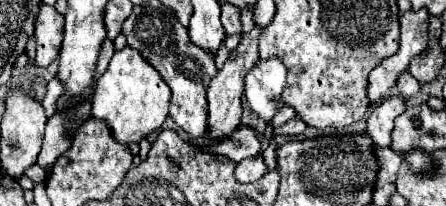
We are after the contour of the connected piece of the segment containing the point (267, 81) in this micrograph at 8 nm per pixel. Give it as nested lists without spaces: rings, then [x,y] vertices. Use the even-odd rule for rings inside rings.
[[[279,58],[259,60],[251,72],[245,76],[245,96],[251,110],[263,118],[271,120],[281,108],[281,92],[285,88],[285,66]]]

